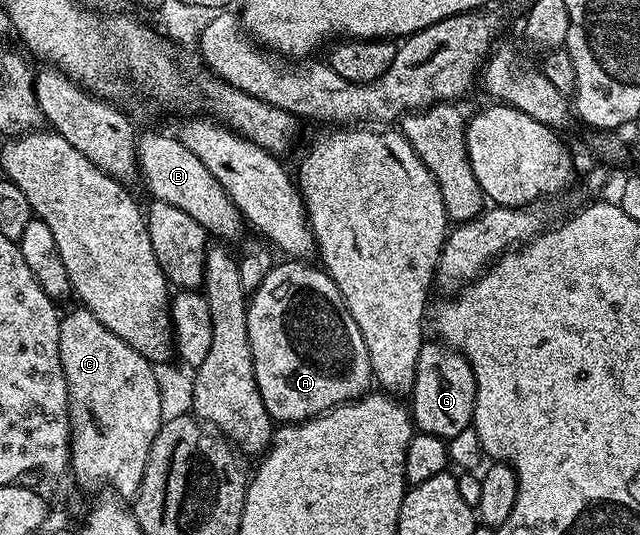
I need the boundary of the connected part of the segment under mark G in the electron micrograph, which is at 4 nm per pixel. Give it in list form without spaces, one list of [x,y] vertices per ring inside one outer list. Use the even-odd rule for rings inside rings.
[[[440,341],[422,342],[419,365],[415,369],[415,385],[411,392],[411,418],[418,432],[451,440],[456,434],[471,427],[477,378],[465,356]]]

